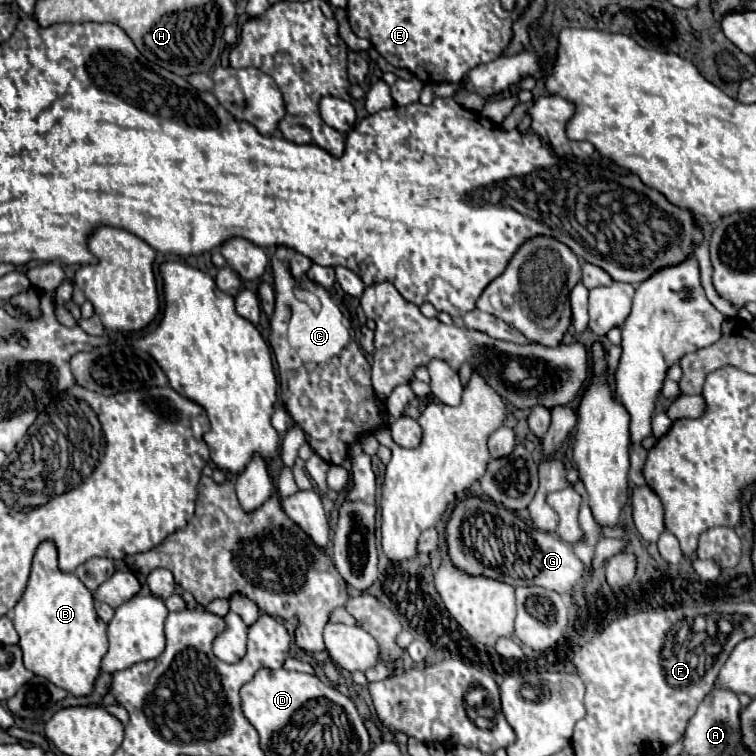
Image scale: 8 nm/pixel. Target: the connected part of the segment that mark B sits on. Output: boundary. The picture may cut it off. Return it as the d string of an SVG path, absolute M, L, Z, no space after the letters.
M43 542L37 548L27 588L15 604L11 620L21 638L25 668L73 696L89 696L93 692L101 672L101 658L109 650L107 624L97 616L93 596L81 580L59 570L57 550L51 542Z

